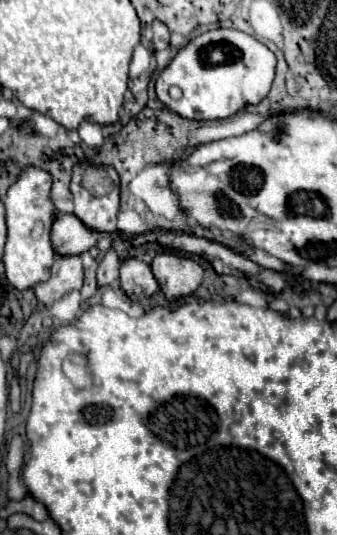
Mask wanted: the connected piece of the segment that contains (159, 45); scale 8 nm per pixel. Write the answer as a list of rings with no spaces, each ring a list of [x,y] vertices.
[[[152,21],[152,47],[158,51],[158,49],[166,49],[170,45],[170,31],[168,27],[162,23],[162,21]]]

